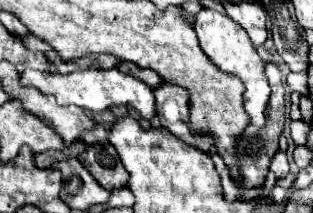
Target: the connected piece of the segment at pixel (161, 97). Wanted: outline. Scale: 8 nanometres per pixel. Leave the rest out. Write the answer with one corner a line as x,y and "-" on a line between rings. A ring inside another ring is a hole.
164,83
164,85
158,85
158,89
154,89
154,97
156,97
156,111
162,127
182,137
188,145
194,145
194,147
198,145
202,151
208,151
210,147
214,147
214,141
210,135
194,133
190,127
188,91
184,91
182,87

